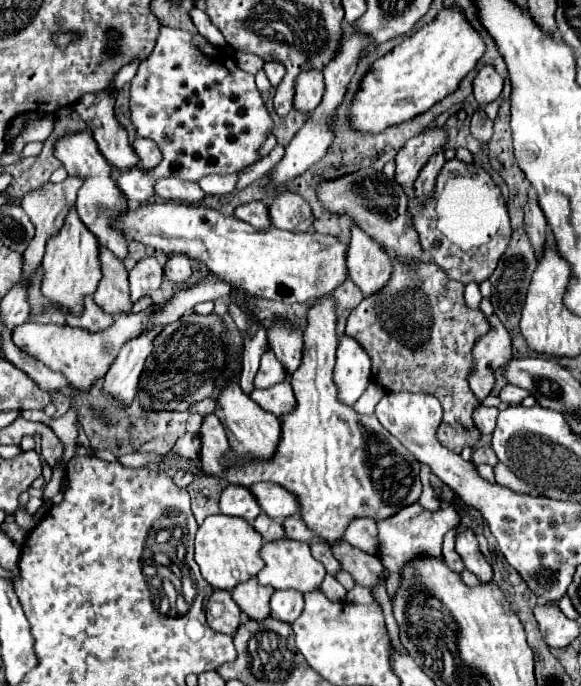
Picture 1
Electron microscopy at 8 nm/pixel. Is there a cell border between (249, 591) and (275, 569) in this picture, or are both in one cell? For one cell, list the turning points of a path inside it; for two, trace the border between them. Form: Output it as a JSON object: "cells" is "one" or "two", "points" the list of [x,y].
{"cells":"two","points":[[257,577],[258,582],[260,584],[275,588],[275,591]]}

